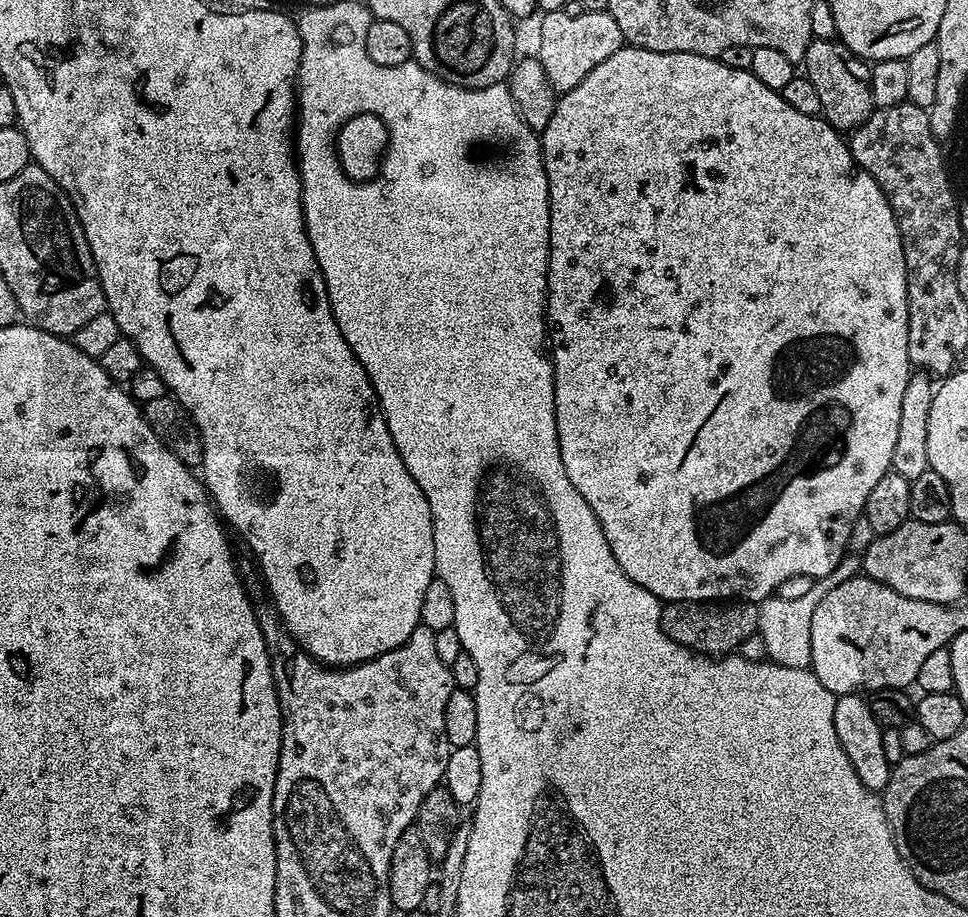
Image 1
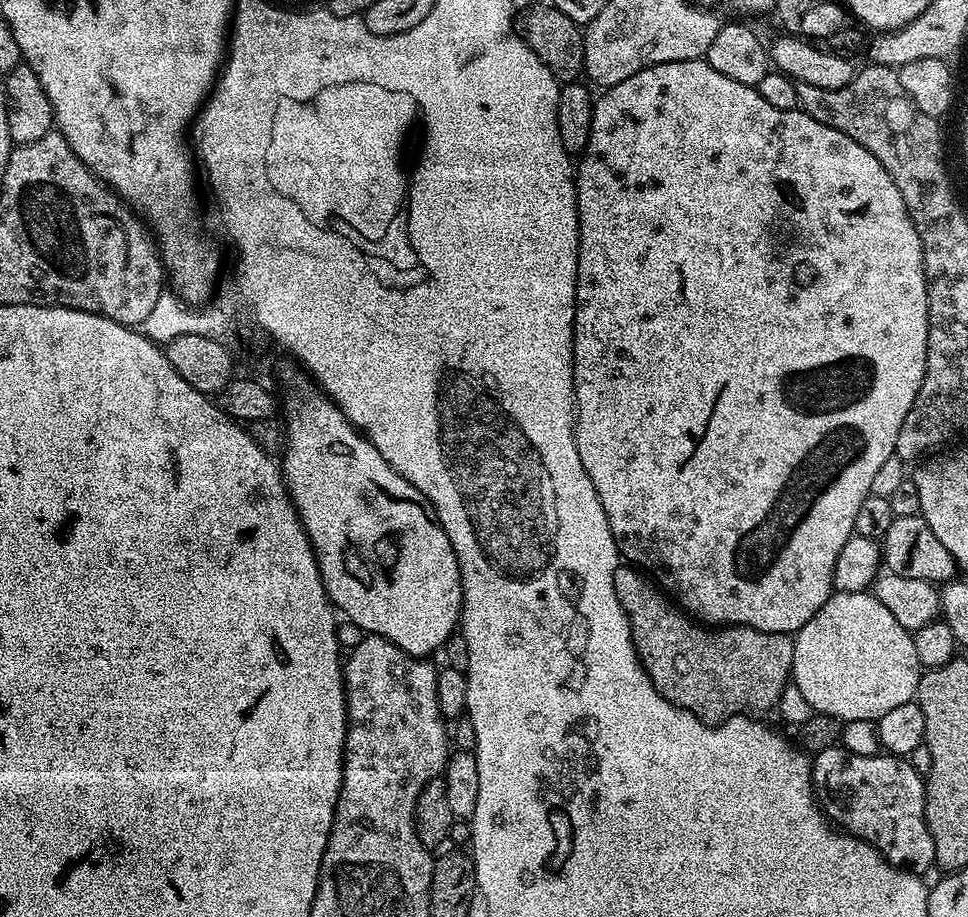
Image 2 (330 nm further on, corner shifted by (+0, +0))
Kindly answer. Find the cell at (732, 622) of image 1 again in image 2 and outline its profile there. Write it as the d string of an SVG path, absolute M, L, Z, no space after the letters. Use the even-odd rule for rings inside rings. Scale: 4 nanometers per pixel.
M621 566L614 570L614 594L618 594L618 602L630 622L632 631L632 641L636 656L640 660L641 666L646 670L652 685L672 704L677 704L679 708L685 708L687 712L693 712L697 718L705 722L719 722L729 720L732 716L741 714L764 714L768 707L770 709L777 703L779 696L785 687L790 684L790 673L792 663L794 662L794 646L792 645L793 637L787 632L763 632L747 628L744 624L729 624L727 626L705 626L695 619L689 618L641 569L635 566Z

